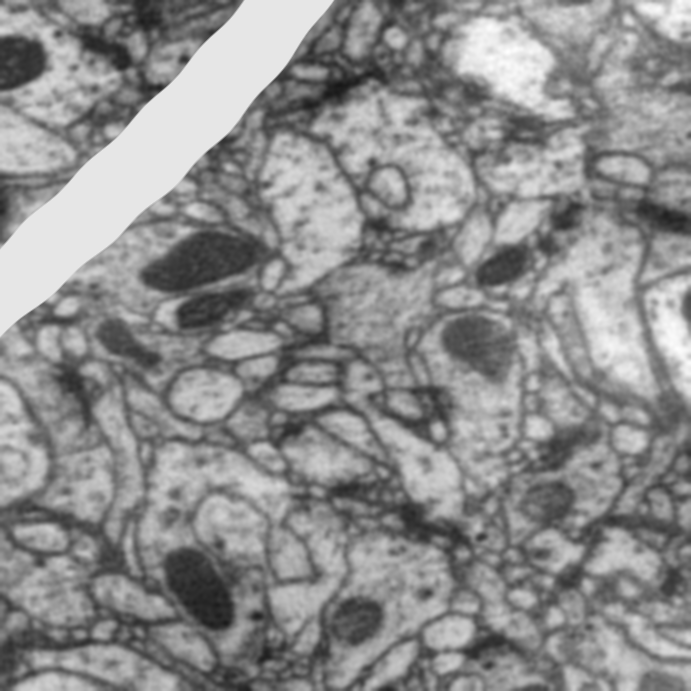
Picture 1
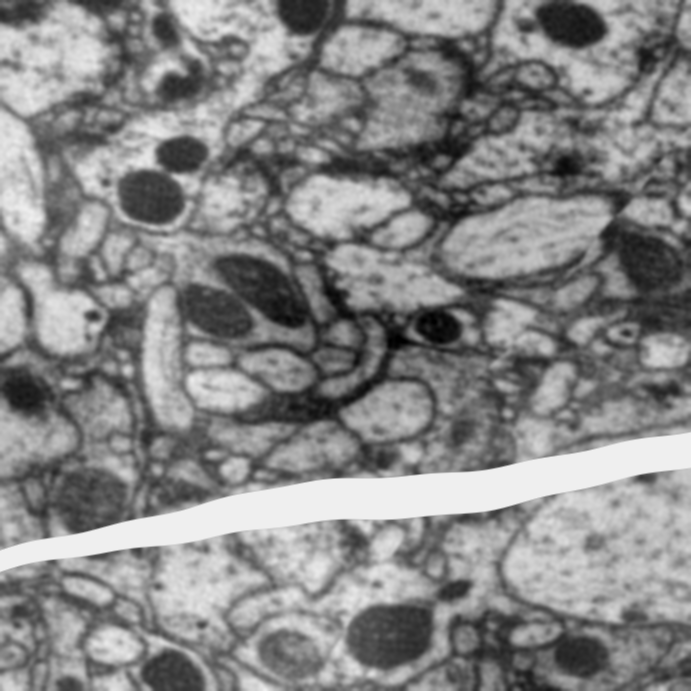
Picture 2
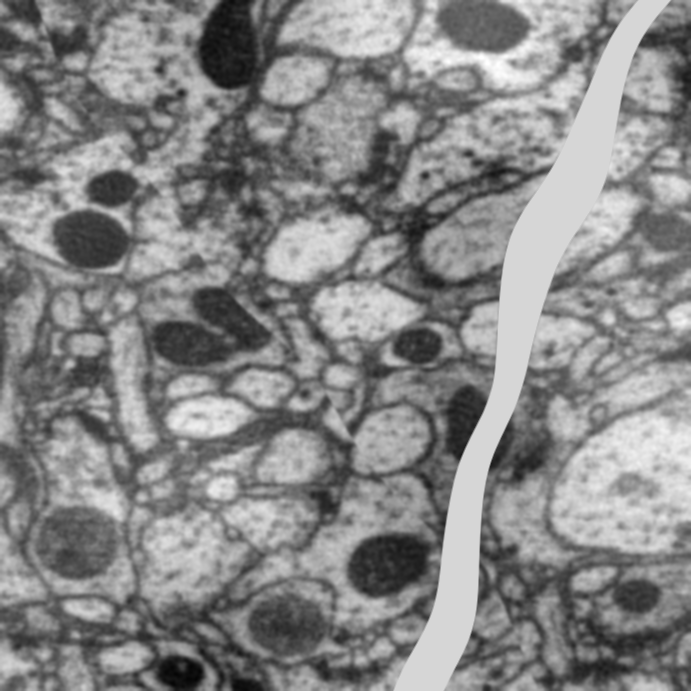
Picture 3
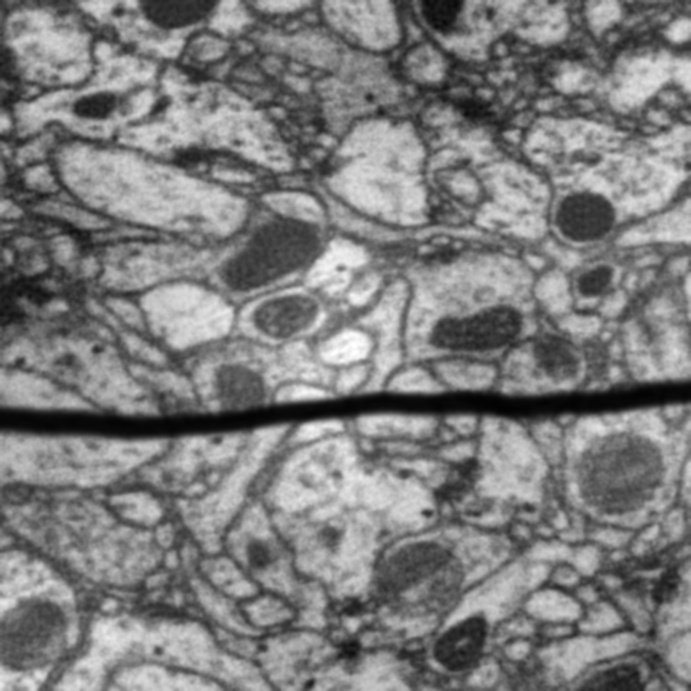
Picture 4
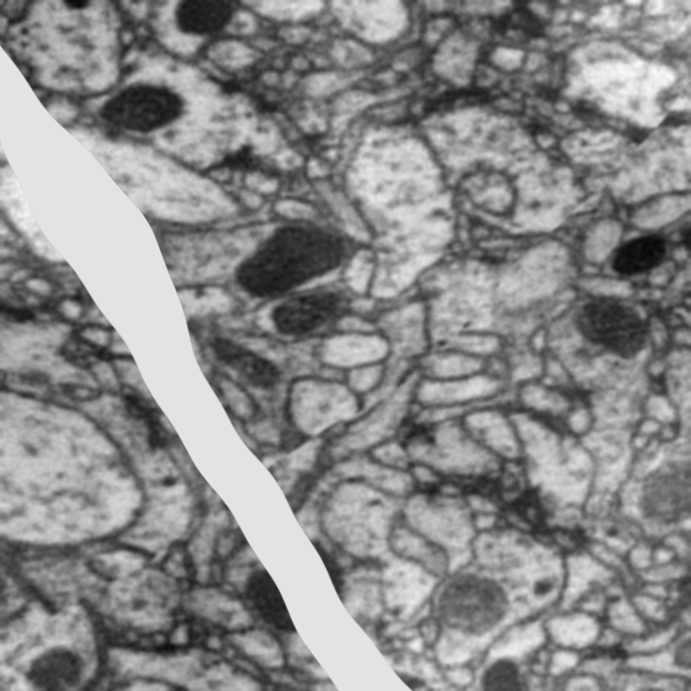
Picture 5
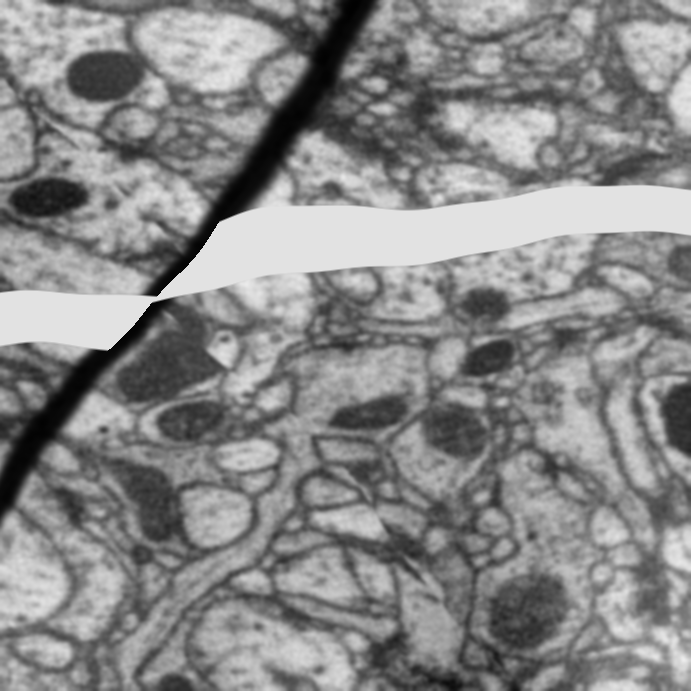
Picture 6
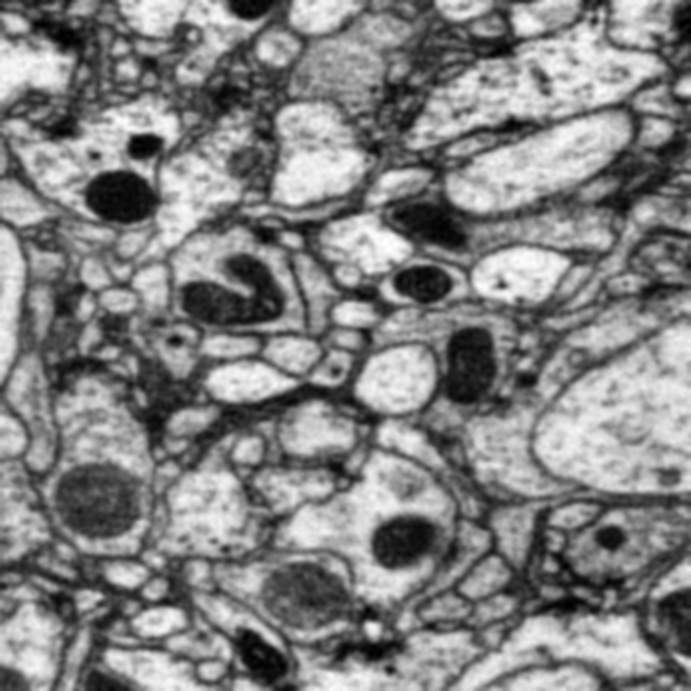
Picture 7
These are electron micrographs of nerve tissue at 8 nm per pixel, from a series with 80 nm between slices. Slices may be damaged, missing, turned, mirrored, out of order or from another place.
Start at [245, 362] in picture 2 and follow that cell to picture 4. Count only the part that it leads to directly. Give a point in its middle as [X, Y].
[414, 386]

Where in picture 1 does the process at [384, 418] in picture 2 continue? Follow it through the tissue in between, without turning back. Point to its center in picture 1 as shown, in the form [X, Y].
[199, 394]

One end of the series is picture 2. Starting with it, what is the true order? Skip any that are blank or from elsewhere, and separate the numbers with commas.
2, 3, 7, 4, 6, 5, 1

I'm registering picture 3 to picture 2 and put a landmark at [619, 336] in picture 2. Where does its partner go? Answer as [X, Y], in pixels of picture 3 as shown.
[644, 310]

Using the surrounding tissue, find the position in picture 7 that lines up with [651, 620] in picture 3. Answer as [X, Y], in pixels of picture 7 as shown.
[622, 562]

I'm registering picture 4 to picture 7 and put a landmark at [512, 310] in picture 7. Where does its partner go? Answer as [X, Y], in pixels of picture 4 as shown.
[199, 352]

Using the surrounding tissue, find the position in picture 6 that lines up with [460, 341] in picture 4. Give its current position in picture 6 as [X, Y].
[356, 423]

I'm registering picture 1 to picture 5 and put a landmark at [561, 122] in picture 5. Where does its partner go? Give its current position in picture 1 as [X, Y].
[454, 104]

